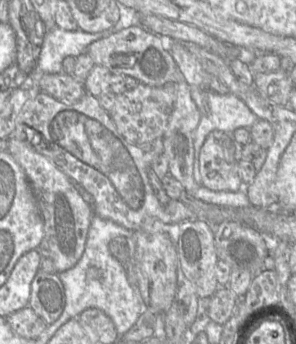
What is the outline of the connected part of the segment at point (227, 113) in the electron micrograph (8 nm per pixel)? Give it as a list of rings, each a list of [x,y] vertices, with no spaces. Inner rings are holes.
[[[190,87],[190,95],[201,114],[193,137],[193,178],[200,185],[199,153],[207,135],[214,130],[232,134],[237,128],[249,129],[259,118],[232,93],[220,95],[205,87]]]

